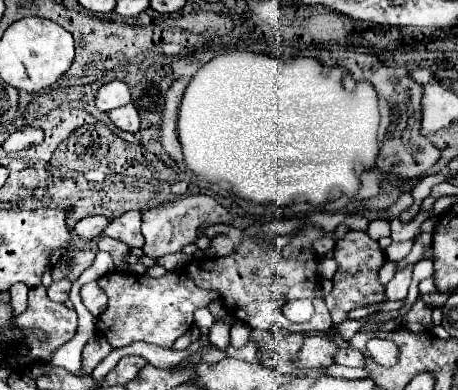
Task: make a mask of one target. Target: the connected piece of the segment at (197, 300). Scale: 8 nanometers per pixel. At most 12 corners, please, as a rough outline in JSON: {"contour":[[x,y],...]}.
{"contour":[[185,271],[107,273],[97,331],[169,349],[217,293]]}

